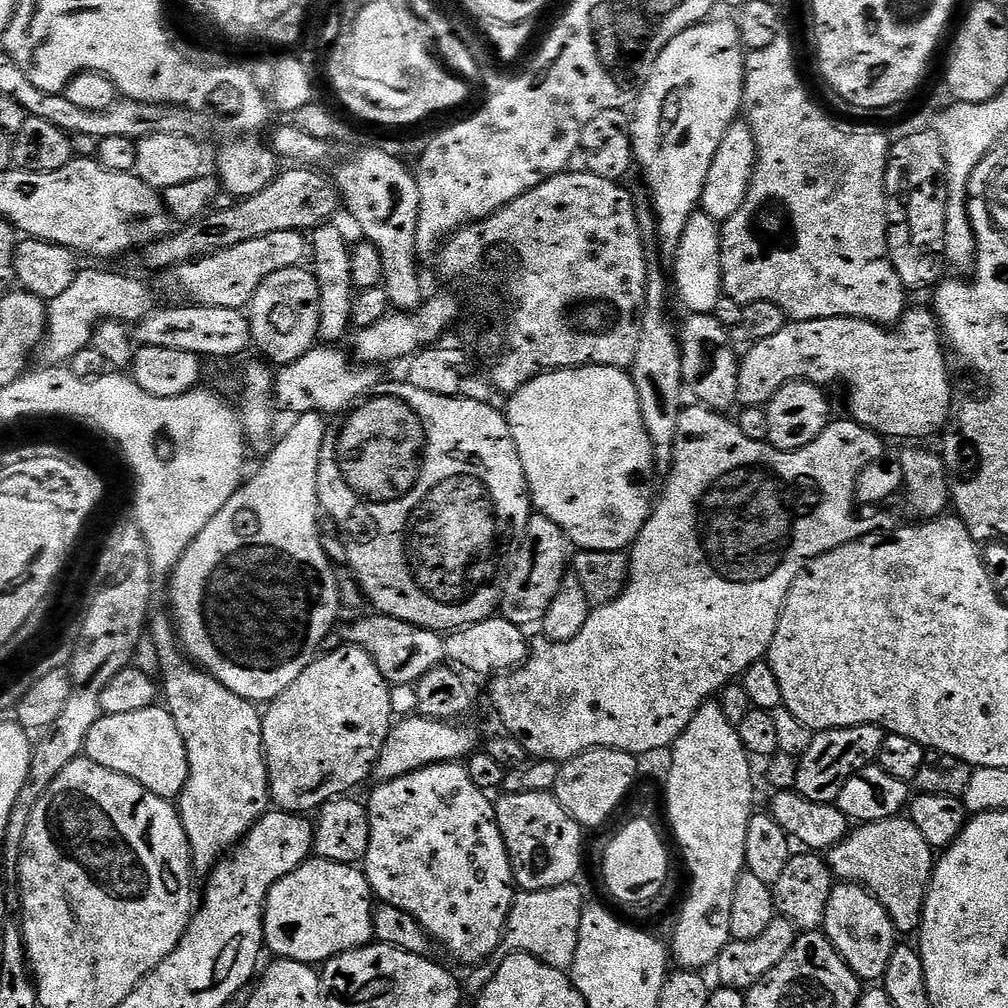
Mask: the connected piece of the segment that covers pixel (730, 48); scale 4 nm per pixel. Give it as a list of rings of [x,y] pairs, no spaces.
[[[714,21],[693,25],[667,44],[652,71],[645,77],[646,82],[632,108],[634,112],[630,114],[634,164],[638,172],[640,168],[652,191],[650,199],[652,211],[656,213],[658,245],[668,258],[675,257],[684,227],[698,211],[706,186],[706,174],[710,174],[710,166],[713,165],[722,138],[743,111],[746,50],[741,42],[739,27],[735,21]]]

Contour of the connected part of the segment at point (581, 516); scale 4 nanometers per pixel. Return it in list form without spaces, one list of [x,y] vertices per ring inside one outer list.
[[[562,368],[559,370],[544,370],[535,376],[528,384],[523,384],[520,389],[511,393],[506,411],[508,429],[514,438],[514,446],[518,450],[518,458],[522,462],[522,470],[526,474],[528,494],[532,497],[532,507],[539,515],[545,516],[554,522],[573,545],[585,548],[588,552],[620,552],[631,549],[640,536],[644,524],[651,516],[654,507],[652,496],[652,475],[658,472],[656,462],[652,458],[652,443],[642,418],[642,410],[638,402],[638,390],[634,386],[631,375],[623,368]]]

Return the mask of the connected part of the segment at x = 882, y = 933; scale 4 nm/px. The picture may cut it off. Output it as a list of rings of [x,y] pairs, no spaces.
[[[840,882],[832,889],[822,925],[823,935],[836,947],[838,955],[861,982],[880,982],[888,970],[892,951],[898,946],[896,925],[883,906],[867,888],[851,882]]]

